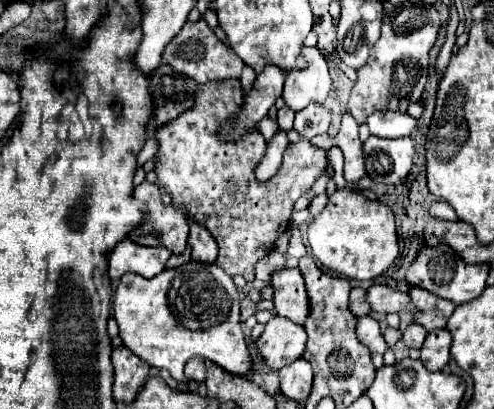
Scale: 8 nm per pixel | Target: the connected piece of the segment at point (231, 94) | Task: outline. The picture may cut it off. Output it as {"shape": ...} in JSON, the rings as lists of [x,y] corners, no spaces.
{"shape":[[[237,78],[221,84],[205,84],[197,96],[195,106],[179,114],[175,122],[155,130],[159,150],[155,154],[155,174],[159,184],[171,192],[173,206],[205,226],[219,244],[217,266],[229,276],[241,274],[247,282],[255,278],[255,264],[273,250],[273,240],[289,226],[293,204],[309,192],[315,180],[327,170],[327,152],[315,148],[307,140],[289,144],[279,172],[267,180],[255,180],[255,166],[265,154],[265,140],[259,130],[251,130],[247,140],[221,142],[217,136],[219,124],[225,122],[243,102],[243,90]]]}

